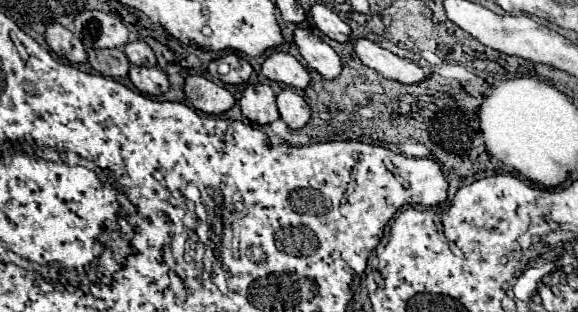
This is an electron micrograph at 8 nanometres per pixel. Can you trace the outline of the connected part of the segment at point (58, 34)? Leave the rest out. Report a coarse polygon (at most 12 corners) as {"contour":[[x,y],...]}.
{"contour":[[64,26],[46,28],[46,44],[72,64],[86,64],[84,44]]}

